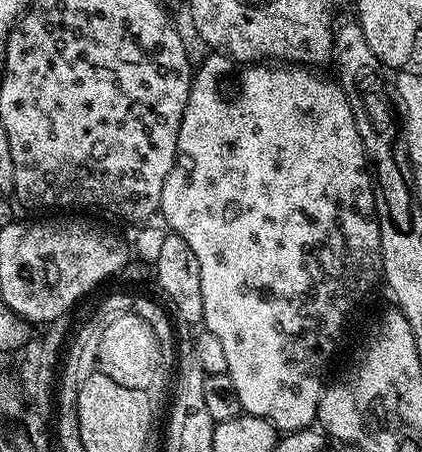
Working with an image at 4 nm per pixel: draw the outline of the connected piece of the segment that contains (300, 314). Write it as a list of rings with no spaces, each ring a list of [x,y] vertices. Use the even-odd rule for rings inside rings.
[[[209,53],[209,56],[201,63],[201,68],[198,66],[193,72],[193,86],[189,88],[189,100],[185,106],[183,113],[183,121],[179,129],[179,137],[177,138],[177,156],[173,162],[173,168],[169,176],[165,178],[163,185],[163,197],[159,208],[160,218],[165,218],[169,222],[168,230],[172,234],[183,237],[183,241],[187,241],[187,245],[191,245],[191,253],[195,253],[195,261],[199,261],[199,285],[203,288],[203,327],[204,330],[215,333],[215,337],[219,337],[219,341],[223,344],[223,353],[227,356],[227,374],[231,377],[231,382],[235,384],[235,390],[239,392],[239,405],[242,412],[255,417],[263,417],[273,427],[276,427],[278,432],[298,431],[304,427],[313,427],[317,410],[319,409],[319,401],[321,392],[327,386],[327,378],[325,374],[329,371],[329,362],[333,359],[333,354],[337,351],[337,338],[341,335],[341,330],[345,327],[345,322],[349,319],[349,314],[357,307],[357,302],[372,289],[376,283],[382,278],[381,270],[381,234],[379,233],[379,221],[377,220],[377,206],[375,205],[375,197],[373,196],[373,181],[371,172],[367,166],[365,158],[365,146],[359,137],[359,129],[355,125],[355,117],[353,110],[349,104],[349,98],[345,96],[345,89],[340,82],[329,79],[324,79],[321,75],[312,75],[310,68],[305,65],[266,65],[265,63],[238,63],[235,59],[230,59],[227,55],[220,53]]]

